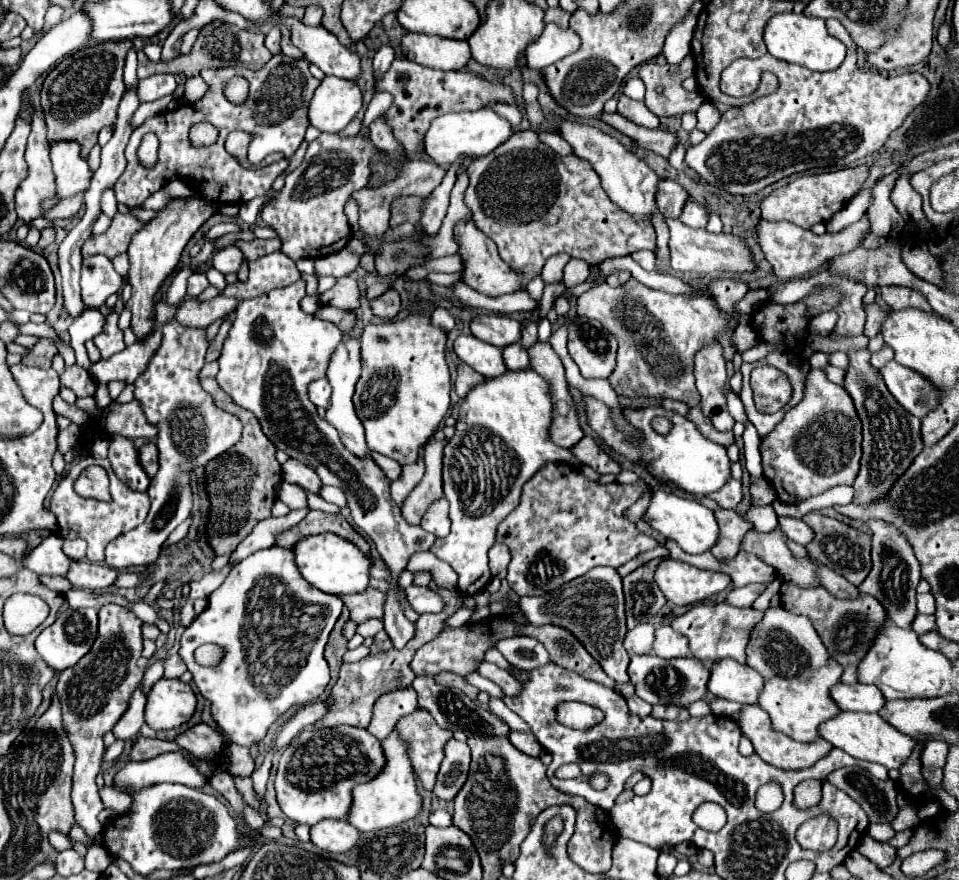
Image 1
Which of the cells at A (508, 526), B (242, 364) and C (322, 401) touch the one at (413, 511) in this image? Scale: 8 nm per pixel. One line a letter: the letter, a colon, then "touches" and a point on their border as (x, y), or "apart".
A: apart
B: touches (405, 519)
C: apart

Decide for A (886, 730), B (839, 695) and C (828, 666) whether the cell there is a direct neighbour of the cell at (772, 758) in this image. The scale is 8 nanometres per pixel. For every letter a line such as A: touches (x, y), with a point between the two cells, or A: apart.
A: touches (826, 740)
B: apart
C: touches (780, 731)

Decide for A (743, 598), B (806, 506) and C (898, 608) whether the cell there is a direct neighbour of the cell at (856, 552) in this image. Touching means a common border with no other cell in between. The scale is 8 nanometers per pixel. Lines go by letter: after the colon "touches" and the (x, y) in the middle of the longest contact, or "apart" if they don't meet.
A: apart
B: touches (809, 512)
C: touches (870, 561)

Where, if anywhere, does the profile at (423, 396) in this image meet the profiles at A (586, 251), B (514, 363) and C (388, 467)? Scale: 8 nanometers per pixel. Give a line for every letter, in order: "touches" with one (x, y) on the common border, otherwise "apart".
A: apart
B: apart
C: touches (387, 457)

